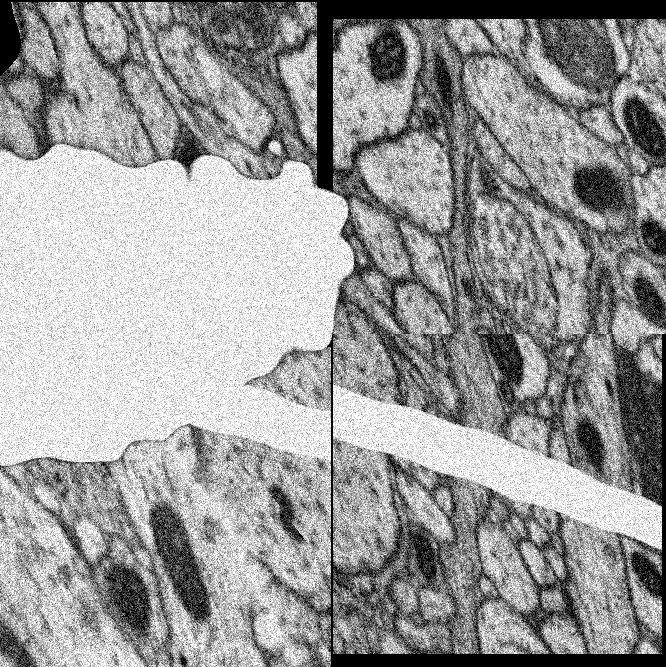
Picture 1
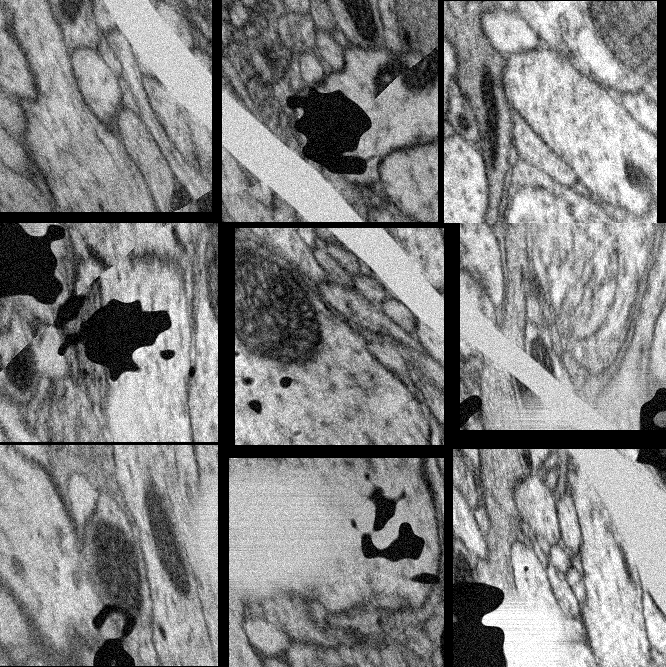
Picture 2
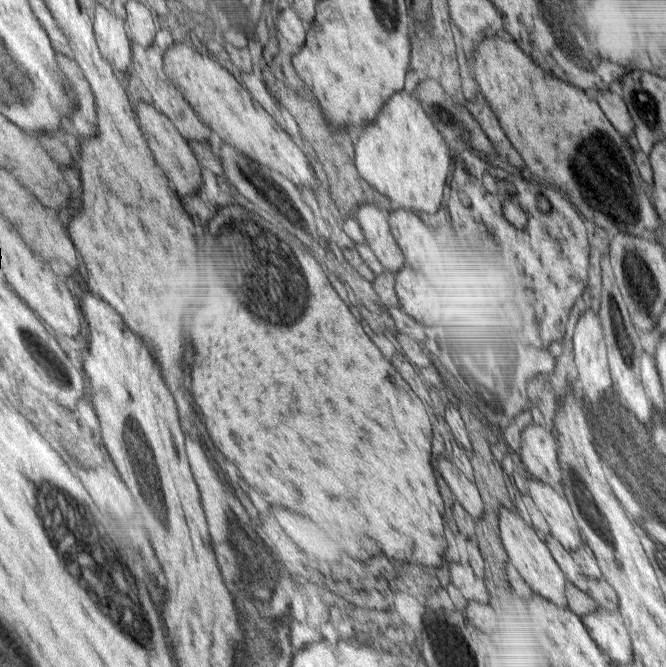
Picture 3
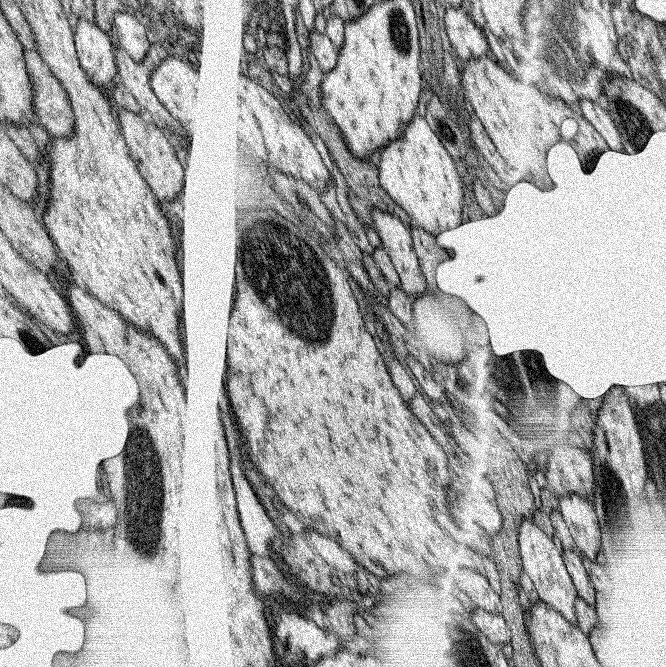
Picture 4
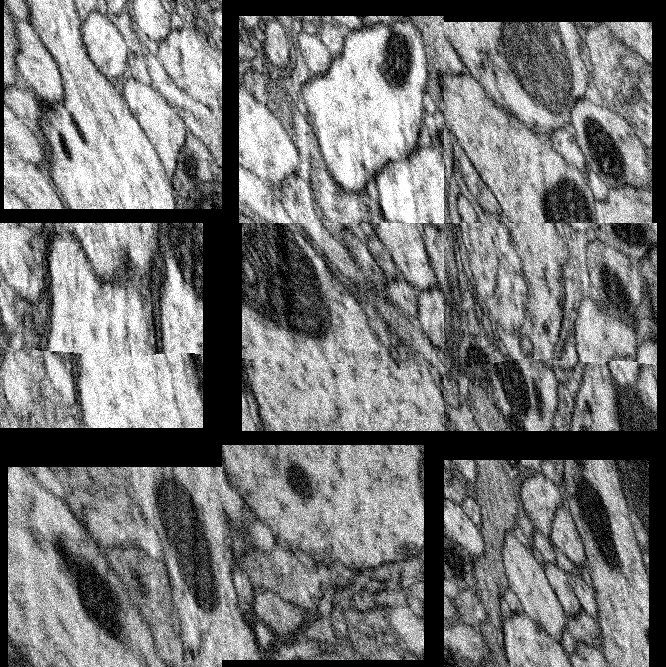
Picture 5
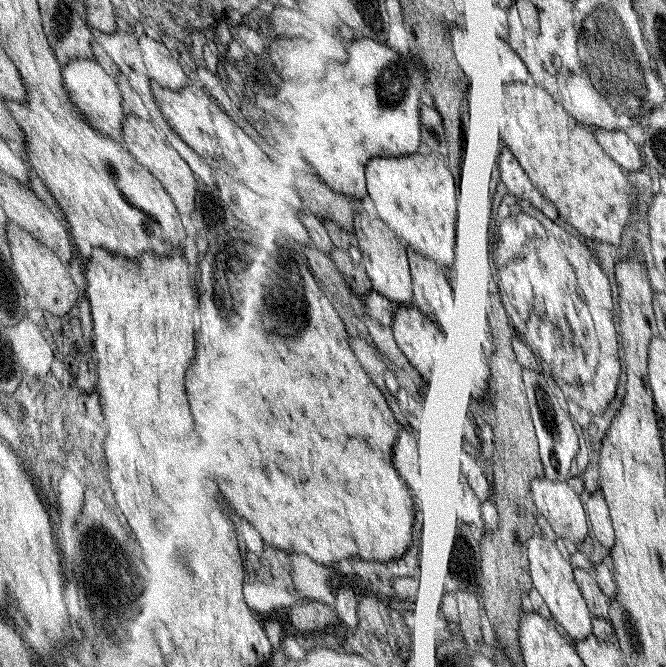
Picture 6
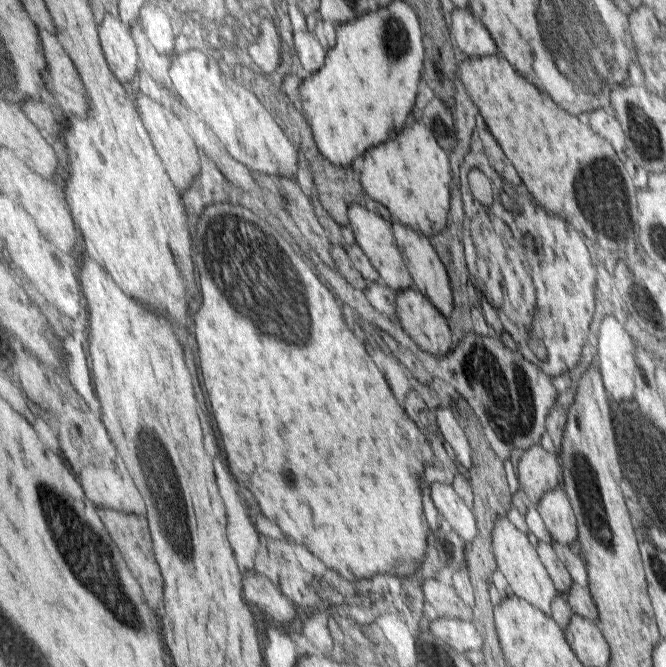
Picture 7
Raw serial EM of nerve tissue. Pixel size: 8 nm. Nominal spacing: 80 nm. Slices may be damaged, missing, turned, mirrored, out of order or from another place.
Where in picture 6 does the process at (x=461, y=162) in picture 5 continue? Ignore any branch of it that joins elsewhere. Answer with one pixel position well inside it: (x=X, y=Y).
(x=517, y=181)

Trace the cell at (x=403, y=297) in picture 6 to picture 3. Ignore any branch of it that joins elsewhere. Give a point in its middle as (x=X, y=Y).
(x=377, y=225)

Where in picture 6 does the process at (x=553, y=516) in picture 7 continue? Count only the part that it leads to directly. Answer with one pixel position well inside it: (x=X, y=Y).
(x=599, y=520)

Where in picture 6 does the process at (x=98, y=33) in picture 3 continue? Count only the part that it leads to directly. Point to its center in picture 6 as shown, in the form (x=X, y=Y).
(x=95, y=92)

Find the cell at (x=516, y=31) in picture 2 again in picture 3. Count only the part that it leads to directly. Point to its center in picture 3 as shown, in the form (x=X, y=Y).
(x=480, y=20)

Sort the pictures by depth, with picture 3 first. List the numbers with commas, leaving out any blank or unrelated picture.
3, 4, 7, 5, 1, 2, 6

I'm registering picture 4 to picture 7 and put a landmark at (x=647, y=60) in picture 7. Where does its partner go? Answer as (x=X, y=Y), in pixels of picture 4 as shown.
(x=631, y=53)

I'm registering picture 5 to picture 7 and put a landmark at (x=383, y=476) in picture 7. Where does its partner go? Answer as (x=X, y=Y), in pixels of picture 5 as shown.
(x=390, y=471)

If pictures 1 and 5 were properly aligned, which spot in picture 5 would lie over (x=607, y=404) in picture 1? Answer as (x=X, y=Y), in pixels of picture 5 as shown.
(x=611, y=476)

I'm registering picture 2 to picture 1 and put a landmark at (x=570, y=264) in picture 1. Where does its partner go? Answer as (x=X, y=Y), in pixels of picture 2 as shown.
(x=633, y=237)

